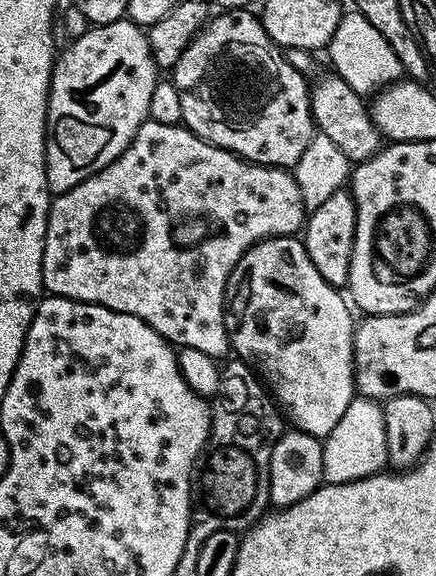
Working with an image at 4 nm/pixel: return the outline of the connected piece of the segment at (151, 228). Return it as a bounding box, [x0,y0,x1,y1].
[43,121,307,360]

